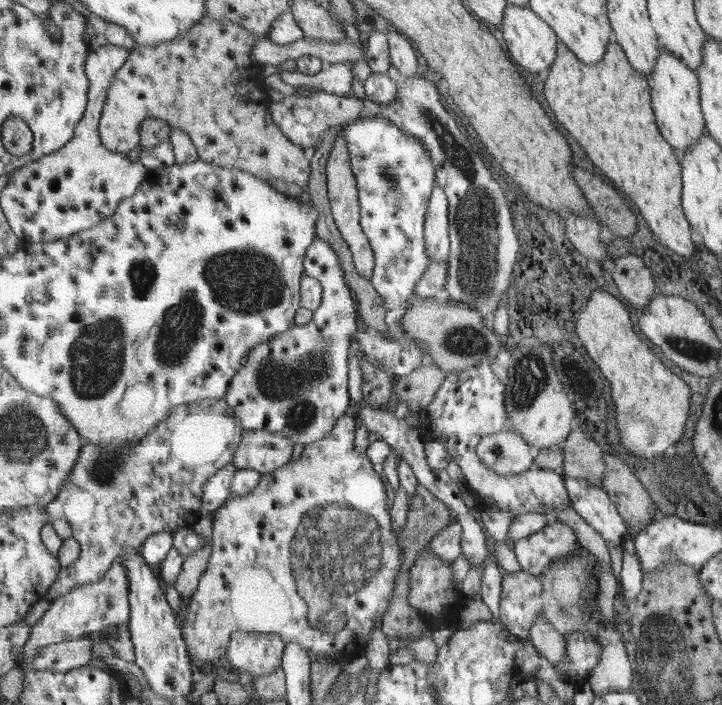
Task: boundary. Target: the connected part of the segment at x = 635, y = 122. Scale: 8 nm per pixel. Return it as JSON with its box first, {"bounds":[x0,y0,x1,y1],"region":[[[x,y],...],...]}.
{"bounds":[545,40,693,258],"region":[[[614,40],[605,58],[597,64],[585,64],[575,52],[560,42],[557,59],[551,66],[548,76],[545,92],[557,120],[577,138],[577,142],[585,148],[591,162],[599,166],[619,191],[635,203],[657,242],[683,258],[691,256],[693,242],[689,234],[689,224],[685,222],[682,212],[682,167],[675,150],[667,144],[661,130],[655,124],[657,120],[651,111],[651,85],[647,74],[641,74],[631,66],[631,60],[626,52]]]}

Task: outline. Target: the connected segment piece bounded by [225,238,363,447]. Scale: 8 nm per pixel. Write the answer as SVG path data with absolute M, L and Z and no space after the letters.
M316 238L314 243L309 247L307 255L305 255L304 268L306 269L305 274L316 278L322 284L323 300L321 306L314 311L314 317L311 319L311 322L306 325L295 324L291 329L283 331L283 333L279 333L271 337L271 339L267 339L267 341L263 341L263 343L255 346L255 349L251 349L251 351L249 351L249 357L247 357L247 364L241 367L239 374L235 374L235 378L231 380L231 388L229 388L225 399L231 404L231 408L235 410L235 415L238 420L242 422L242 426L245 430L263 430L271 433L283 433L283 435L287 436L287 438L291 438L295 443L302 443L303 446L306 447L327 437L338 421L347 414L347 408L349 409L349 403L351 402L351 398L349 398L349 364L347 364L347 360L349 360L349 348L351 348L351 337L357 336L363 329L358 326L361 319L357 310L357 300L355 298L353 299L353 296L351 296L351 286L347 284L347 276L345 276L345 270L343 270L342 264L339 262L339 256L337 256L335 248L331 248L329 242Z

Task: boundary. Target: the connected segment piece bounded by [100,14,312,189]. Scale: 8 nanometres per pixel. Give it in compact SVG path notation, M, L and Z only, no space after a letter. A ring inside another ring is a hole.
M205 15L201 21L197 21L191 29L184 34L184 36L179 36L166 44L157 44L153 46L149 45L135 45L130 49L129 59L127 63L115 73L115 79L109 87L109 95L107 95L107 103L103 107L103 118L100 120L100 136L102 137L102 142L106 145L107 148L113 150L113 152L131 152L131 150L136 150L137 146L141 143L141 124L147 120L147 118L161 118L165 120L167 124L170 124L171 127L179 128L183 132L187 132L191 137L191 140L194 141L195 146L198 148L199 156L205 162L213 165L218 165L223 168L239 168L243 169L245 172L250 172L258 178L263 178L264 180L271 179L282 179L283 181L289 181L290 183L297 183L305 188L309 188L310 184L310 172L312 169L311 161L305 158L305 150L295 144L287 135L284 133L271 111L269 111L269 104L271 104L271 97L269 97L269 91L267 91L267 84L265 84L264 76L268 73L269 68L266 67L263 63L253 59L253 48L257 45L260 40L256 34L250 32L247 28L243 27L241 24L235 23L231 20L217 20L209 15Z

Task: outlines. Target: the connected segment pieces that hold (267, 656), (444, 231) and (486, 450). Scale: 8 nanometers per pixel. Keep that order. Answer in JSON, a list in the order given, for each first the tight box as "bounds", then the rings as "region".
[{"bounds":[227,632,286,679],"region":[[[233,632],[227,663],[239,672],[249,672],[255,679],[273,674],[282,668],[286,641],[279,634],[261,632]]]},{"bounds":[426,185,451,264],"region":[[[439,185],[434,188],[426,214],[427,254],[432,264],[448,262],[451,252],[450,200]]]},{"bounds":[479,428,537,476],"region":[[[505,428],[483,436],[479,456],[491,471],[511,476],[534,468],[537,452],[525,438]]]}]

